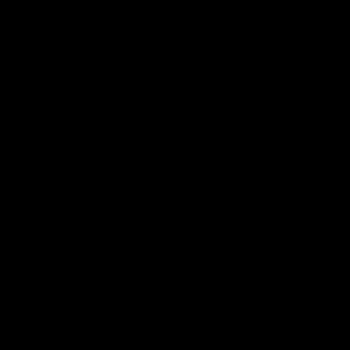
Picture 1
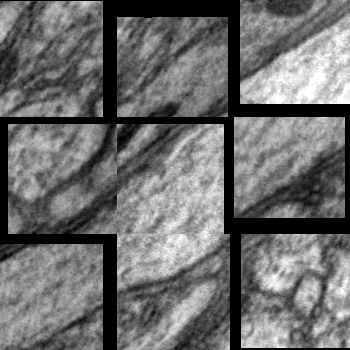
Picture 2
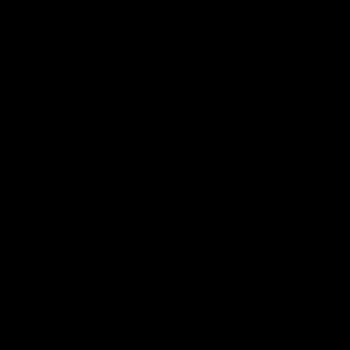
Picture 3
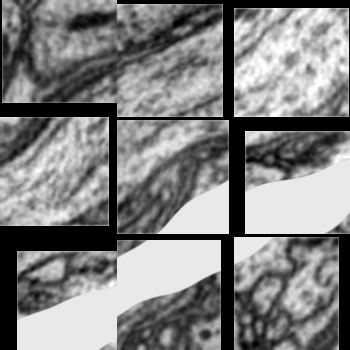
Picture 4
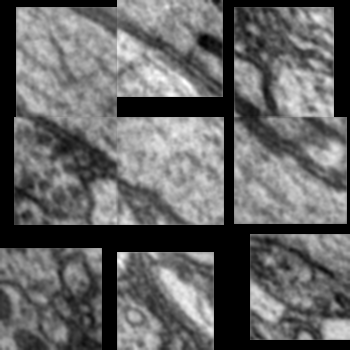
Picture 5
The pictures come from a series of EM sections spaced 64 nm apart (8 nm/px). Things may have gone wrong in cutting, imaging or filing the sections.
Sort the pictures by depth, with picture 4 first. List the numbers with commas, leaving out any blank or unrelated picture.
4, 2, 5

